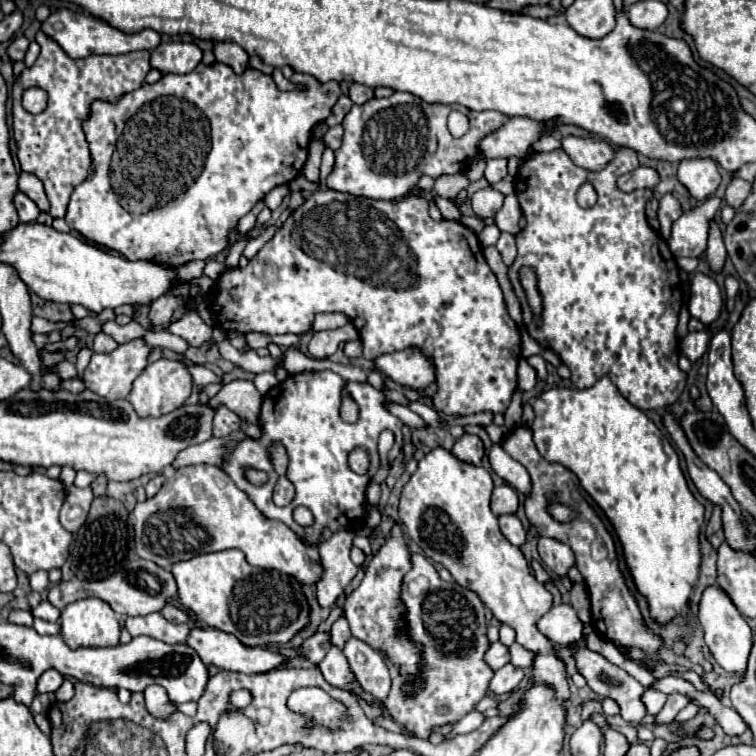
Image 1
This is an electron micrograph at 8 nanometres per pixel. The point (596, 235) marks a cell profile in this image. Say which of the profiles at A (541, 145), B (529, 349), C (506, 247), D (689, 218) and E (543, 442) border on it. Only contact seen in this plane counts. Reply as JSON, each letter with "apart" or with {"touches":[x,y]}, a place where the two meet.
{"A":{"touches":[547,151]},"B":{"touches":[532,338]},"C":{"touches":[516,252]},"D":{"touches":[670,250]},"E":{"touches":[615,386]}}

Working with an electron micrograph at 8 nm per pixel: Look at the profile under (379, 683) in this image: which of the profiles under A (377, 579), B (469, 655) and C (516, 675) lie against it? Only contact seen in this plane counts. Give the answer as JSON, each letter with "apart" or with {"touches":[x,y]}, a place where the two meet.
{"A":{"touches":[374,648]},"B":{"touches":[390,687]},"C":"apart"}

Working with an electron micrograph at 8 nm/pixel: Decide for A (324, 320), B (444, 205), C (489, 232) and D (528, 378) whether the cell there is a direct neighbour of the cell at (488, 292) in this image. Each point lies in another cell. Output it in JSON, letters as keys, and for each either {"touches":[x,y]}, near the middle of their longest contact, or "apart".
{"A":{"touches":[330,312]},"B":{"touches":[451,219]},"C":{"touches":[479,241]},"D":{"touches":[517,372]}}

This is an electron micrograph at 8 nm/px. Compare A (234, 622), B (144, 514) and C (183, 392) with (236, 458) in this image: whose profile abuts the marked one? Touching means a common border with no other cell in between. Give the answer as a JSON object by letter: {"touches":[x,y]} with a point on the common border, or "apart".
{"A":"apart","B":{"touches":[262,512]},"C":"apart"}

